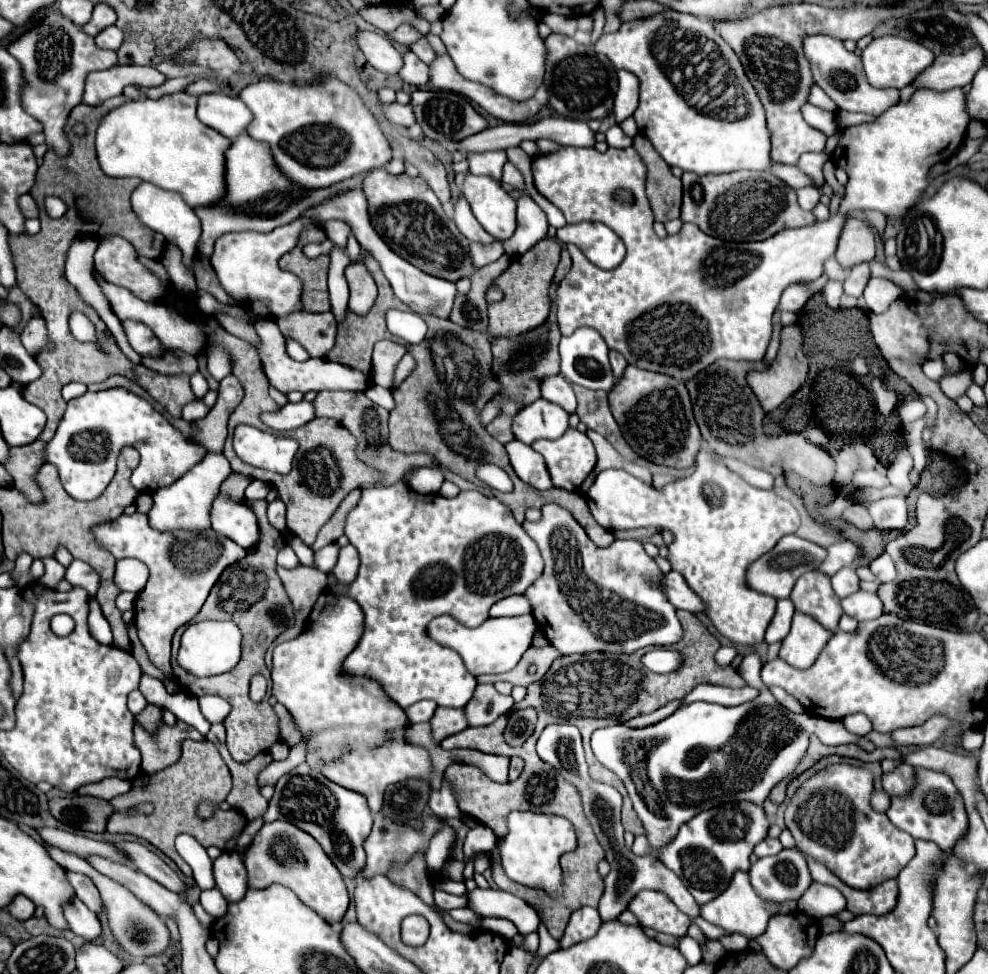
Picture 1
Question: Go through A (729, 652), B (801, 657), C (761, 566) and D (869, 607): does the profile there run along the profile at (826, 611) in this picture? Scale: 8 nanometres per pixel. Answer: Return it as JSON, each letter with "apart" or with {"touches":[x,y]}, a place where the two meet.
{"A":"apart","B":{"touches":[815,620]},"C":{"touches":[798,578]},"D":{"touches":[841,606]}}

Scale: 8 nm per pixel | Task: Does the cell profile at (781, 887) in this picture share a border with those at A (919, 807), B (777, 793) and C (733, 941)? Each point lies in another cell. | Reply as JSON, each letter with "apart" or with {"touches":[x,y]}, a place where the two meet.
{"A":"apart","B":"apart","C":"apart"}

